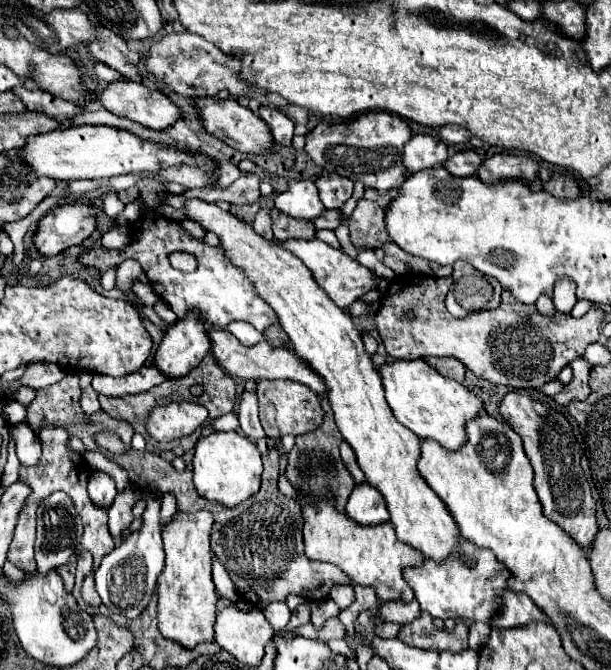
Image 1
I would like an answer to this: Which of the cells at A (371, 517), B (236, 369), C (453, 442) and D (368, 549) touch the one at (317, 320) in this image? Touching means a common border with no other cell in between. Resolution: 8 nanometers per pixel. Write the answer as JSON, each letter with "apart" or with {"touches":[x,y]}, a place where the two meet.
{"A":{"touches":[382,496]},"B":{"touches":[312,370]},"C":{"touches":[391,408]},"D":{"touches":[403,541]}}

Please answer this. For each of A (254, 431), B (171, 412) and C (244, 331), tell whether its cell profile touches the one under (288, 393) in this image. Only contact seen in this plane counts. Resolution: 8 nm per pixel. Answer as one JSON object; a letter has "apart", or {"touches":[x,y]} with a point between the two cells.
{"A":{"touches":[258,414]},"B":"apart","C":"apart"}

